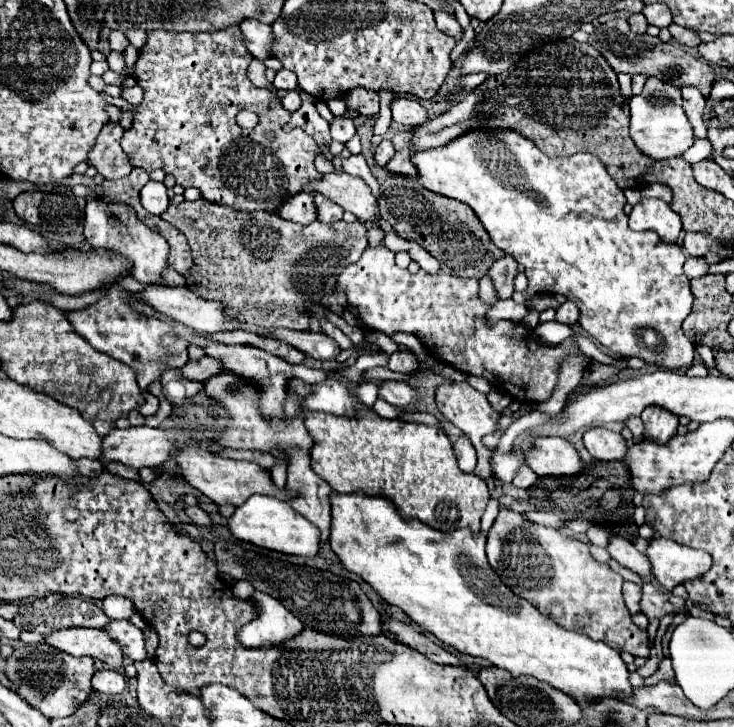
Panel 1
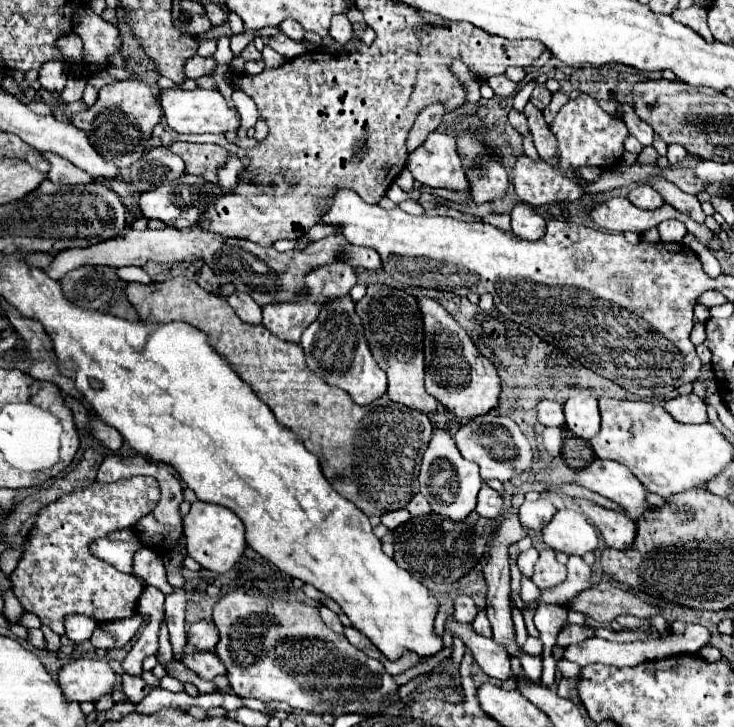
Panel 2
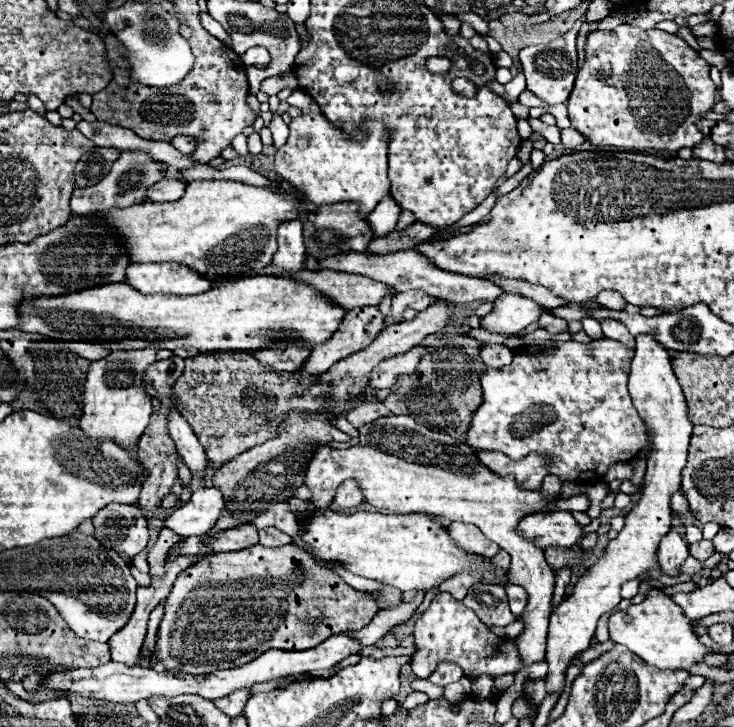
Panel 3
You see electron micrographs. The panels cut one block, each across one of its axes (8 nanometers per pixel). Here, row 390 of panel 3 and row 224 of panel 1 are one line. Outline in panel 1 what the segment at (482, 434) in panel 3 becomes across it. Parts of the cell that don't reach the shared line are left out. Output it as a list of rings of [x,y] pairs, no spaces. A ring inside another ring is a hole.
[[[468,130],[466,134],[450,140],[446,146],[440,148],[430,148],[424,152],[416,152],[412,156],[412,162],[418,170],[418,178],[420,184],[440,196],[446,198],[454,198],[458,202],[468,204],[474,214],[478,216],[478,220],[484,224],[486,232],[490,234],[492,242],[506,254],[510,254],[518,264],[526,266],[526,276],[528,276],[528,288],[524,292],[516,292],[512,298],[520,304],[526,304],[534,294],[564,294],[566,300],[572,300],[578,310],[580,310],[580,320],[578,324],[602,346],[606,346],[610,352],[618,354],[618,356],[638,356],[642,358],[646,364],[660,364],[666,366],[670,370],[682,370],[688,368],[694,360],[694,344],[686,338],[686,334],[682,332],[682,322],[684,318],[690,314],[692,310],[692,292],[690,292],[690,284],[688,278],[682,272],[682,264],[686,260],[684,250],[674,244],[674,242],[666,242],[662,240],[656,232],[648,230],[648,232],[634,232],[628,228],[628,216],[624,214],[624,204],[626,204],[626,196],[624,192],[616,186],[616,182],[610,178],[610,174],[606,172],[606,166],[592,154],[574,154],[568,158],[548,158],[546,154],[540,154],[540,150],[536,148],[536,144],[528,138],[524,138],[520,132],[516,130]]]

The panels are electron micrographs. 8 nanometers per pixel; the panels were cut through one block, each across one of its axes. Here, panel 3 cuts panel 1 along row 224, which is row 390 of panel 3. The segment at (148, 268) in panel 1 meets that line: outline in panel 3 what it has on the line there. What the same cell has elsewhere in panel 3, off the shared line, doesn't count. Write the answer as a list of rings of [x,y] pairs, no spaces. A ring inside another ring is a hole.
[[[108,346],[110,354],[102,360],[96,360],[88,366],[86,382],[84,382],[84,414],[80,420],[80,428],[100,440],[114,440],[124,448],[132,448],[142,436],[148,420],[152,416],[152,396],[142,386],[144,370],[156,360],[172,358],[170,350],[126,350],[118,346]]]

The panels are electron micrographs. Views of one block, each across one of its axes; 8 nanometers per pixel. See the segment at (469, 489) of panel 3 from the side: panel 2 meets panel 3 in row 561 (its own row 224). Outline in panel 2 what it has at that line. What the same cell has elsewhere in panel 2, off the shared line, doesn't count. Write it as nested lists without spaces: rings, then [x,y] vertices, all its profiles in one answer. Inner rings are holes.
[[[516,204],[510,212],[512,232],[522,240],[540,240],[546,232],[546,220],[528,204]]]

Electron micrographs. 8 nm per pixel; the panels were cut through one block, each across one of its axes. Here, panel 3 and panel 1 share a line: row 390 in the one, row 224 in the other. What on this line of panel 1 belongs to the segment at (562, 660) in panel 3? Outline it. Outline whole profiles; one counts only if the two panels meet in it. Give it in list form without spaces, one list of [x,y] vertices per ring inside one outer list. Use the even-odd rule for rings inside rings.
[[[642,198],[630,212],[630,228],[632,230],[654,230],[660,238],[668,242],[676,242],[682,230],[680,216],[666,204],[656,198]]]

